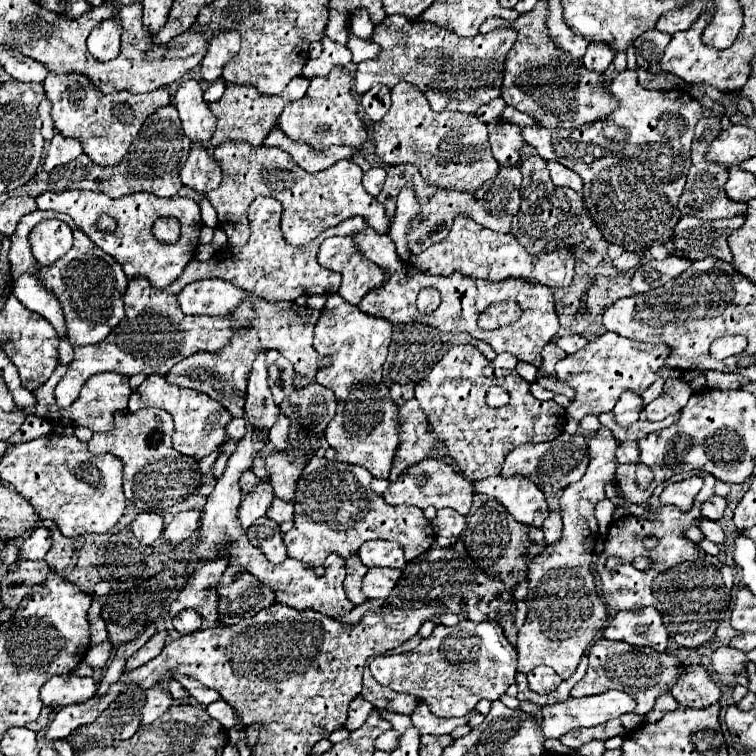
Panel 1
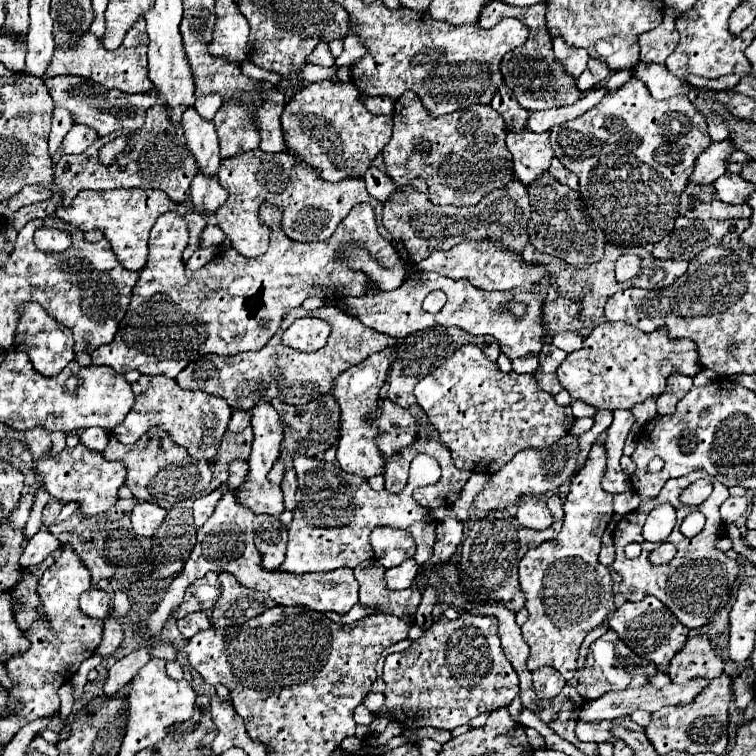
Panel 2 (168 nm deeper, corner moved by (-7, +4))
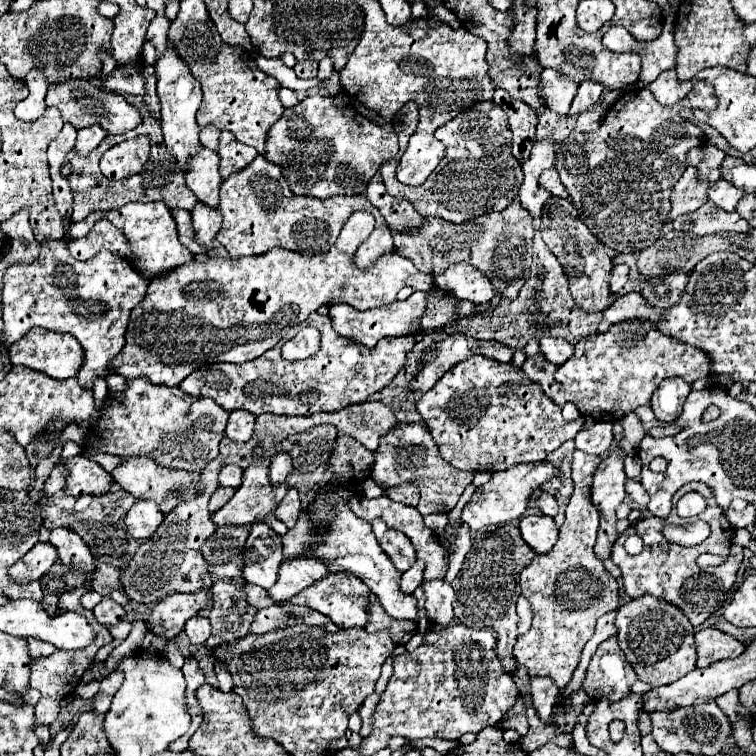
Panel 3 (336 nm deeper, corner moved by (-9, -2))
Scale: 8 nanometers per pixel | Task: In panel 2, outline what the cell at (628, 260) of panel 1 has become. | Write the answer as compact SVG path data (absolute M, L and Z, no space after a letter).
M624 254L616 260L616 280L626 282L632 280L640 272L640 258L634 254Z

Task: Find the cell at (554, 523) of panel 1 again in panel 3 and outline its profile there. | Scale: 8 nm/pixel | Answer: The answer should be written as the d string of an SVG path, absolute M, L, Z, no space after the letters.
M542 492L542 494L538 496L538 500L536 500L536 508L540 508L540 512L546 514L546 516L556 516L556 512L558 512L556 498L550 496L548 492Z

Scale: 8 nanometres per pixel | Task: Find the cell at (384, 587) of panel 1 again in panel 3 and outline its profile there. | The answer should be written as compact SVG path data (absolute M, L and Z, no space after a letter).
M416 560L414 566L402 574L402 582L400 582L402 592L412 594L412 592L422 584L422 572L424 572L424 566L426 566L426 564L424 564L422 560Z

